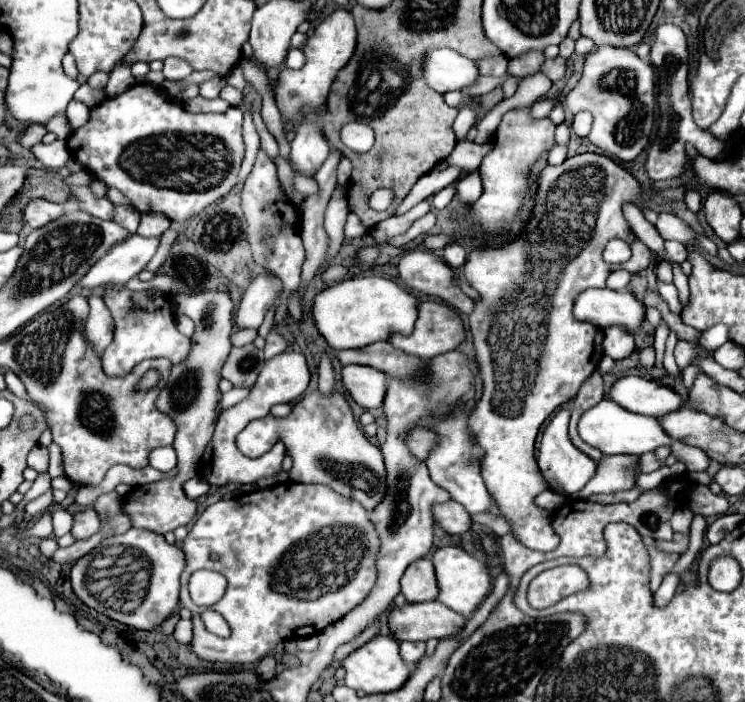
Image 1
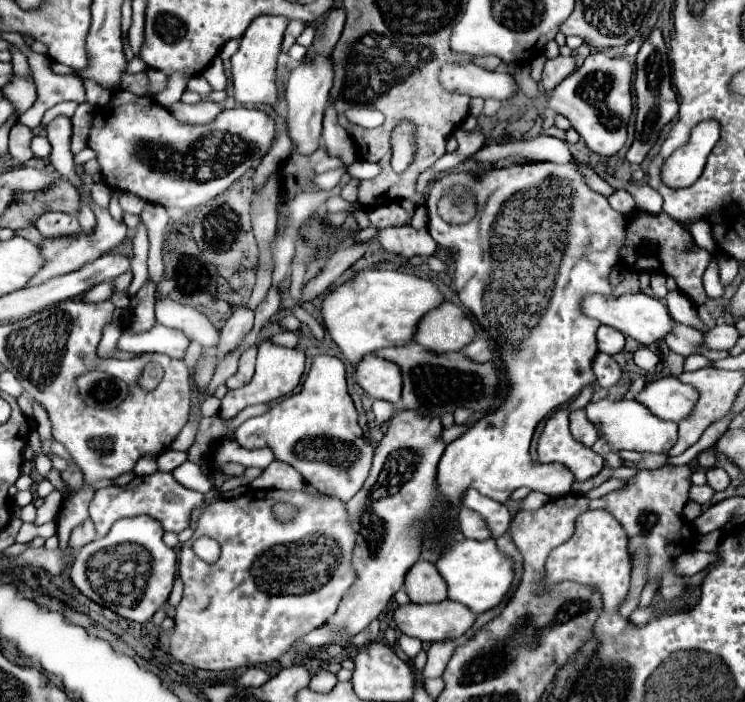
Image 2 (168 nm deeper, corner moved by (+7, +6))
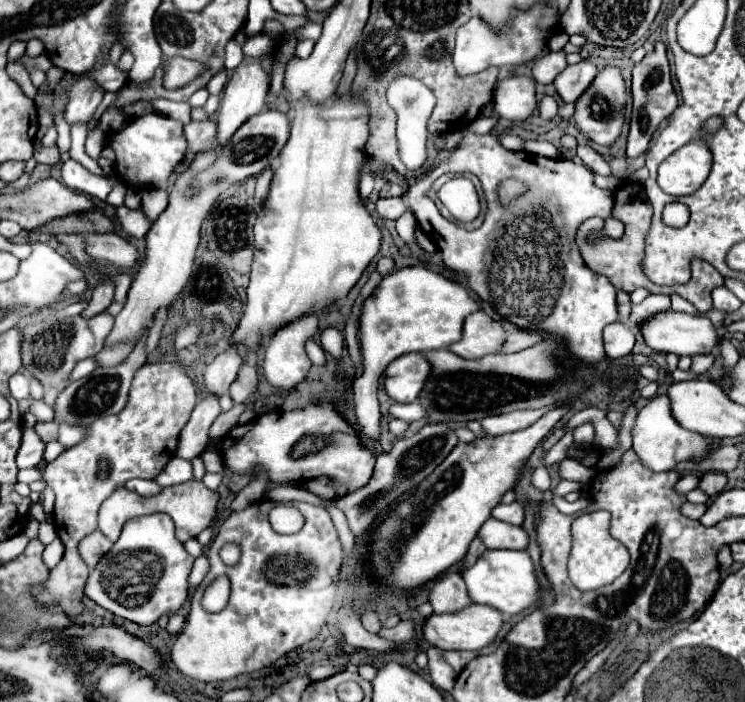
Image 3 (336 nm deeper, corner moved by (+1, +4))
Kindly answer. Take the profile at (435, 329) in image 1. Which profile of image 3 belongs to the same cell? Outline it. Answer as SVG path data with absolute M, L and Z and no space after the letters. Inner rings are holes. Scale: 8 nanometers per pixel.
M476 311L464 319L462 339L452 343L448 349L464 359L480 359L484 355L498 353L504 341L506 331L502 323L492 319L484 311Z

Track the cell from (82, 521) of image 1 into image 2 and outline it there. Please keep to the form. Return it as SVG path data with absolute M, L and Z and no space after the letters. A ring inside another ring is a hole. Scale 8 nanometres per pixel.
M88 519L84 525L78 525L74 531L72 531L72 535L70 535L70 547L72 549L82 549L84 545L88 545L90 541L94 541L96 539L96 529L94 529L94 525L92 525L92 521Z

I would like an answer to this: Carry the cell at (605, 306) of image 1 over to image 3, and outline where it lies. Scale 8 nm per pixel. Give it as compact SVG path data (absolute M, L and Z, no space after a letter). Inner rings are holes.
M660 311L658 315L650 315L650 319L642 321L638 331L642 333L648 347L662 353L676 353L676 355L698 355L698 353L710 353L716 349L718 333L710 319L706 315L688 315L678 311Z

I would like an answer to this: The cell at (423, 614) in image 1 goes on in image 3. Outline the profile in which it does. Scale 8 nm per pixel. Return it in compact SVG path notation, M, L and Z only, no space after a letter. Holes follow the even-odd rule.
M468 605L458 613L442 613L430 615L422 623L424 639L436 649L482 649L494 641L496 633L500 631L504 617L500 611L494 611L486 605Z

